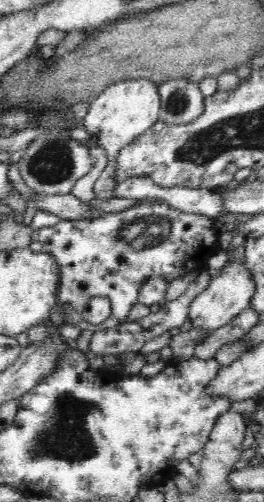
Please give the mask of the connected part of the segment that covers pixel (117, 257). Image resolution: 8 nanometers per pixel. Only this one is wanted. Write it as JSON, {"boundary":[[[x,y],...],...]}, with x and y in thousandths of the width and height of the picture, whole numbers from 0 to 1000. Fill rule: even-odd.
{"boundary":[[[553,394],[458,422],[398,424],[390,432],[367,432],[367,436],[223,438],[193,452],[129,456],[121,474],[159,484],[163,502],[193,502],[193,508],[208,510],[223,522],[231,568],[223,568],[216,600],[231,602],[265,624],[250,629],[250,639],[303,651],[314,659],[360,661],[405,657],[473,641],[511,604],[523,604],[530,564],[572,548],[625,548],[648,564],[712,544],[784,536],[784,522],[822,498],[841,458],[818,436],[727,424],[686,424],[625,400]],[[352,592],[405,592],[420,606],[420,629],[375,647],[352,647],[314,635],[318,614]]]}

